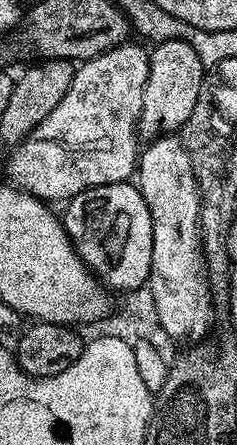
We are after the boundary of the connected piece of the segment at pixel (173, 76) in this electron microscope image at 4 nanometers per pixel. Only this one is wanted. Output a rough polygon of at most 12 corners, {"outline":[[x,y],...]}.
{"outline":[[183,39],[150,51],[143,136],[181,132],[204,86]]}

